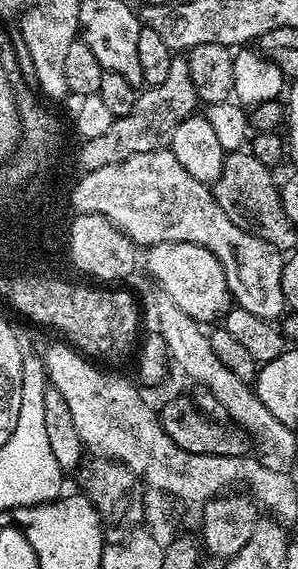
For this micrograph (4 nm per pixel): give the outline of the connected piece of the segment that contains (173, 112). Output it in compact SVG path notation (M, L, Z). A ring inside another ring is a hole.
M175 58L164 82L151 84L139 91L136 106L132 106L132 114L117 117L108 134L100 134L100 138L92 138L81 145L83 148L78 152L79 169L82 172L100 170L100 166L119 164L132 158L132 154L148 154L152 150L167 147L176 126L195 115L194 104L196 105L196 95L189 62L186 58Z

